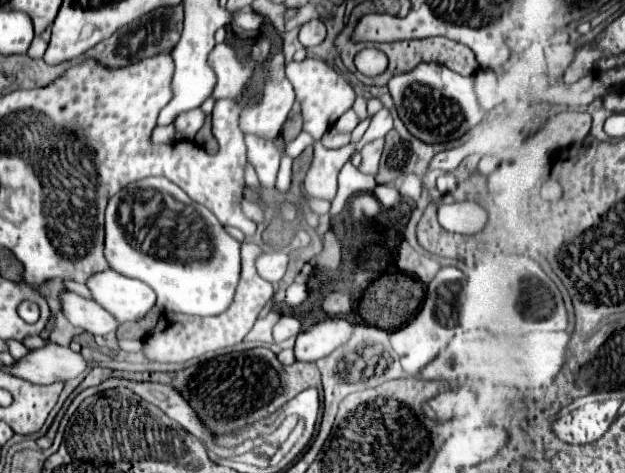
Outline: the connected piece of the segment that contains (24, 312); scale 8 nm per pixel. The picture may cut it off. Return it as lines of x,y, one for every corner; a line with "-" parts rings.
24,301
22,305
20,305
20,309
18,309
18,313
20,313
20,317
24,319
24,321
36,321
38,319
38,309
36,309
36,305
34,303
30,303
30,301

